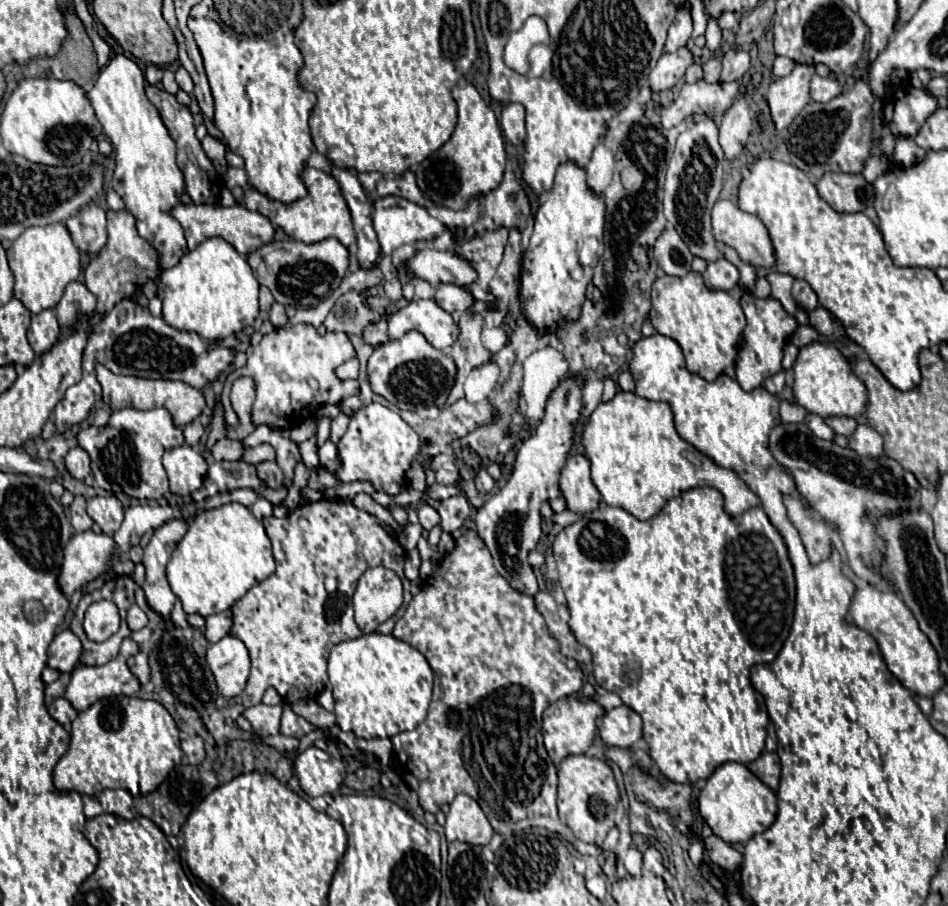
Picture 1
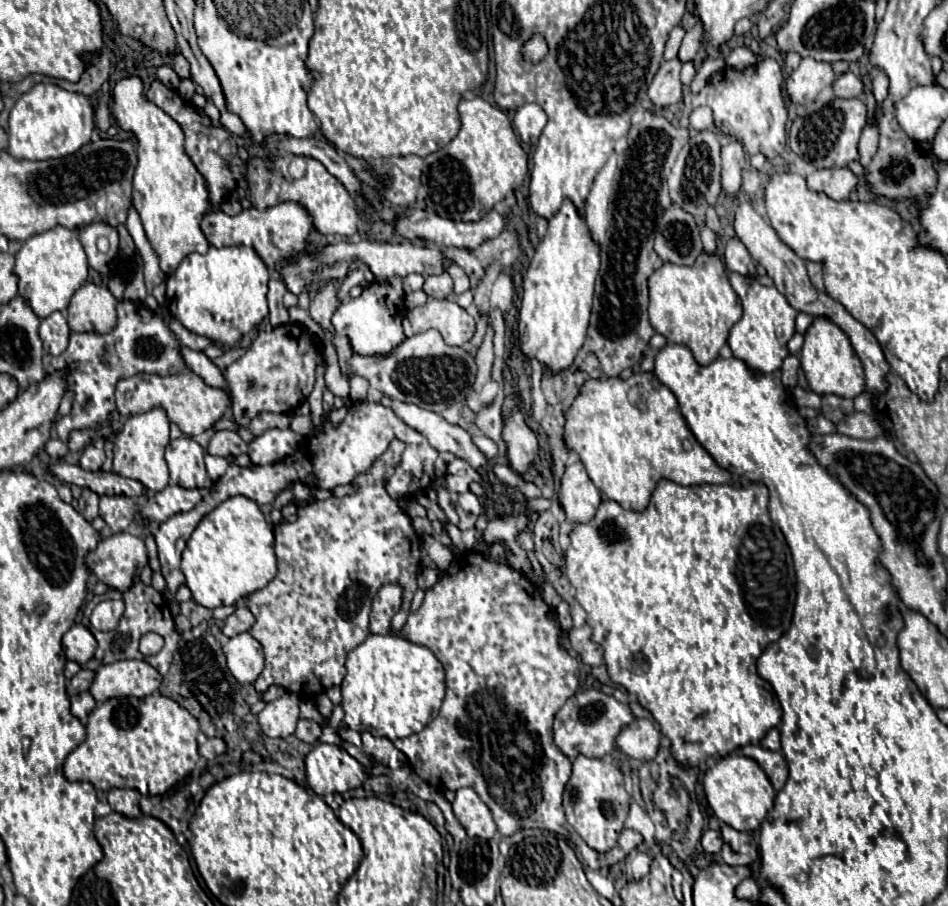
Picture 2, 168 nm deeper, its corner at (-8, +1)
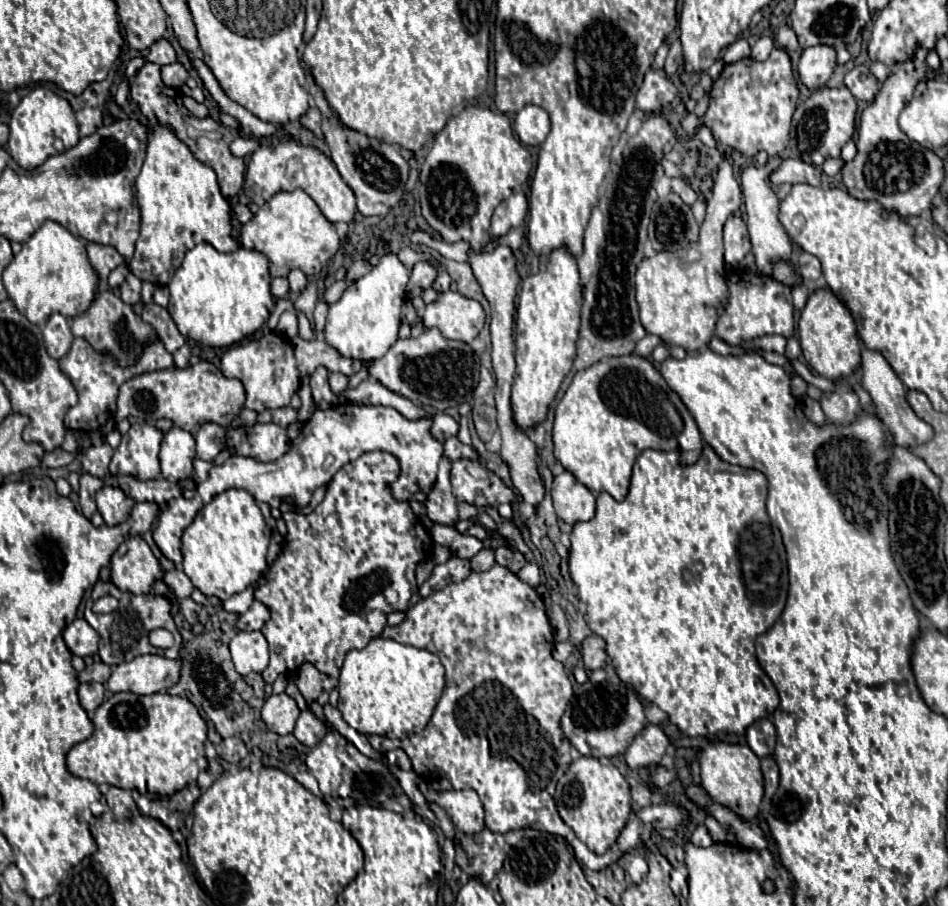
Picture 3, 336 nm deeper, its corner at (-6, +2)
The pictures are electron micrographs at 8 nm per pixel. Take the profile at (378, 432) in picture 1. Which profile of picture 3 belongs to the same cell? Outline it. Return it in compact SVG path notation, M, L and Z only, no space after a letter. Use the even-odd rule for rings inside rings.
M344 403L332 409L316 409L308 423L302 427L300 435L292 441L286 457L278 461L260 463L250 457L234 455L228 457L222 465L214 465L208 473L208 479L198 483L192 499L178 497L168 503L168 507L160 513L158 523L154 527L154 541L166 559L174 561L176 567L182 565L180 555L180 537L184 529L194 521L196 513L212 501L214 495L226 489L246 489L256 501L264 501L270 507L280 507L282 503L298 503L306 507L312 491L316 487L328 485L332 477L350 461L358 459L368 451L388 451L400 461L400 477L390 485L392 495L398 501L426 501L428 491L432 489L438 473L438 463L442 457L442 443L430 435L430 423L408 421L392 407L370 407L370 405L354 405Z

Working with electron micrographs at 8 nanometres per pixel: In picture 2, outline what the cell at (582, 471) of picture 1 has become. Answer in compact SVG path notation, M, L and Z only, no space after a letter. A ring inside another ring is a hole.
M571 451L560 480L560 506L570 522L590 522L602 502L600 490L588 478L576 452Z

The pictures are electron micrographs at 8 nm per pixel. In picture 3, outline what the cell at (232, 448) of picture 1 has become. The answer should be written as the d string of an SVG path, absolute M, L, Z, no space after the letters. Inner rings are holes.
M204 423L196 435L196 453L200 459L212 461L222 449L226 449L226 431L220 425Z

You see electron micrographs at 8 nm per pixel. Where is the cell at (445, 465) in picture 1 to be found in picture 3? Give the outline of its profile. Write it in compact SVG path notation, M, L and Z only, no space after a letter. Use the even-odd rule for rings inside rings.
M458 459L452 463L450 471L452 489L458 501L466 501L474 507L500 503L518 503L520 497L490 469L486 469L480 461Z

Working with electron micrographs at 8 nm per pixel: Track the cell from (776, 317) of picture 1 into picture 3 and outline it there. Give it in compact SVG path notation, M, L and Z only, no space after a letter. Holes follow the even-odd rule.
M734 271L728 275L730 303L724 315L716 323L716 335L730 345L740 345L756 337L782 333L784 337L794 335L794 309L792 293L786 285L780 285L768 275L758 275L754 271Z

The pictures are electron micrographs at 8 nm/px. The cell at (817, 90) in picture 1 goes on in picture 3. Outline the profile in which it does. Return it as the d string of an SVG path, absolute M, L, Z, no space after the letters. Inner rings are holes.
M866 65L852 67L844 77L844 85L850 89L850 93L854 93L856 99L862 99L862 101L872 101L874 95L878 93L878 81L868 71Z

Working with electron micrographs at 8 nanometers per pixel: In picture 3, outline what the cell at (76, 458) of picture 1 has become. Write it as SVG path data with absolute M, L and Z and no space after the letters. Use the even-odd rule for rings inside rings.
M108 443L92 445L82 451L82 469L94 477L104 479L108 475L108 463L112 459L114 449Z

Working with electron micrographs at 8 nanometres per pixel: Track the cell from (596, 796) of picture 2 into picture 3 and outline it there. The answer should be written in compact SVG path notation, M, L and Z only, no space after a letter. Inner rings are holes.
M596 757L576 759L556 787L556 809L566 825L574 829L578 839L596 855L606 853L618 839L630 815L630 787L616 767L604 765Z

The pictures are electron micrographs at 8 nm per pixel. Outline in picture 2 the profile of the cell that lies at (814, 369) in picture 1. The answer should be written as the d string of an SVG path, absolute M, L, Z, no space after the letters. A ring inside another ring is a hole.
M816 316L810 328L804 334L804 346L800 350L800 362L806 372L806 380L816 394L836 394L844 398L854 398L864 390L864 368L854 352L850 338L836 326L832 320L824 316Z

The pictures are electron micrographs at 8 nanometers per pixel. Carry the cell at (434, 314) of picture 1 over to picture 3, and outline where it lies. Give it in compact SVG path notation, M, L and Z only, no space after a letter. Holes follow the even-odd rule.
M446 291L424 307L420 321L426 329L436 327L444 337L470 343L484 327L484 309L478 301L466 299L460 293Z

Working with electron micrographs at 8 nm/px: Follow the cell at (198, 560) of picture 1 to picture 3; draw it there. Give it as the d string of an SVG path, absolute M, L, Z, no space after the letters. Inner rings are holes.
M228 489L204 505L192 525L182 535L184 573L196 589L206 597L226 601L230 595L252 587L268 569L266 553L270 529L250 493L244 489Z

